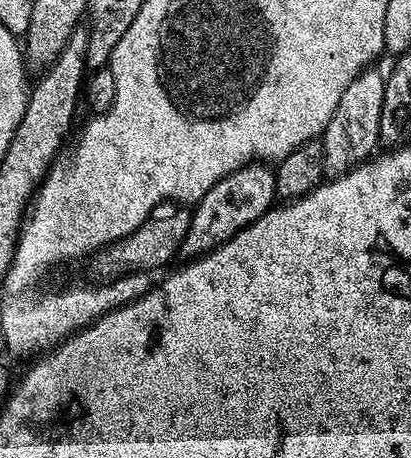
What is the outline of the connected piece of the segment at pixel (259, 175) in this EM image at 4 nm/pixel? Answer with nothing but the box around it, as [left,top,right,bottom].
[180,164,277,260]

